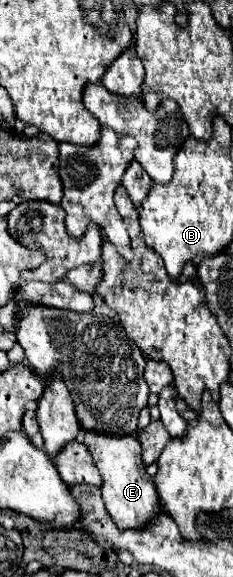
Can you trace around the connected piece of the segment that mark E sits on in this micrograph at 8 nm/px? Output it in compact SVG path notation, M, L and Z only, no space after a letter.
M85 433L83 441L89 447L93 461L103 477L103 503L111 519L119 529L145 529L157 513L161 513L161 503L153 481L149 479L145 465L141 461L141 445L135 437L111 437L101 433Z

